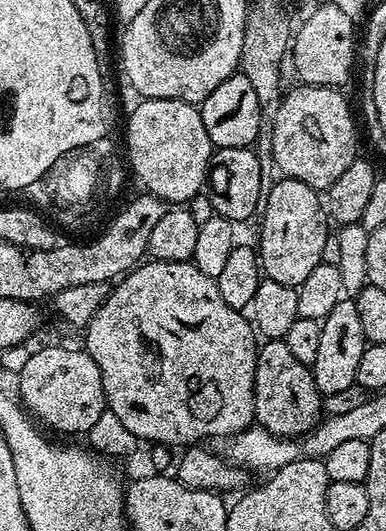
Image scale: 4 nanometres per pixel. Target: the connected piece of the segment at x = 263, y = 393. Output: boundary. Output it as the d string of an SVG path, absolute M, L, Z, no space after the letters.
M268 339L259 346L254 375L254 418L261 429L279 437L301 437L322 420L322 394L314 383L309 366L298 363L283 339Z

